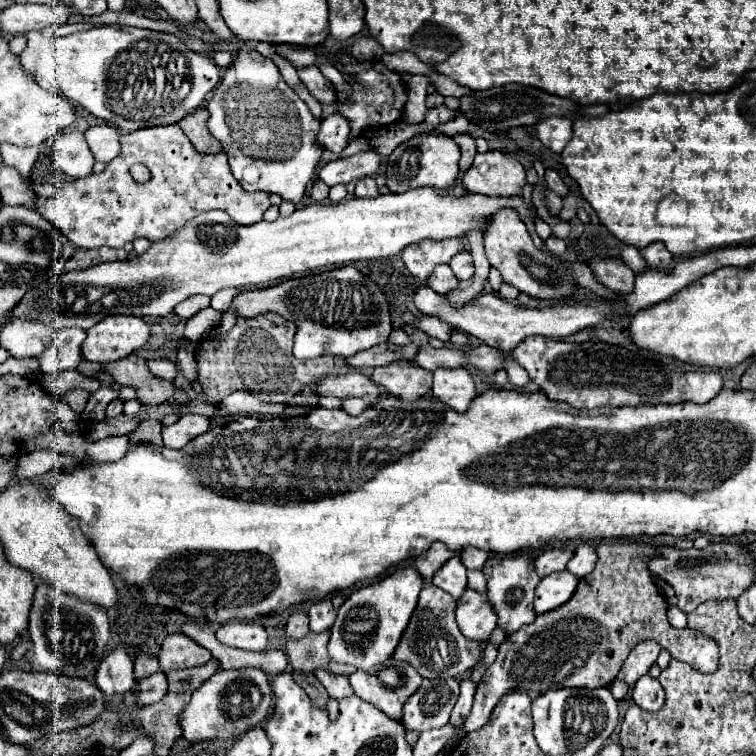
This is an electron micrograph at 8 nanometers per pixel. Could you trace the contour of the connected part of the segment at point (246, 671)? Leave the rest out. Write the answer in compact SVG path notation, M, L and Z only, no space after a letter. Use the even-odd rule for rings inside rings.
M242 668L242 670L218 670L212 678L202 682L180 712L180 724L182 724L182 738L188 742L200 742L204 738L218 738L218 740L234 740L242 732L250 730L250 726L262 724L270 714L272 704L272 690L266 672L258 668ZM250 688L256 688L260 692L260 704L250 704ZM244 692L246 700L242 704L230 704L230 694Z

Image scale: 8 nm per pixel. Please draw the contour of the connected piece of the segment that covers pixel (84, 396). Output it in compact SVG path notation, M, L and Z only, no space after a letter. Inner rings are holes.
M74 388L74 390L67 391L62 395L62 398L66 400L66 398L70 398L70 408L74 410L74 412L82 412L84 410L84 406L86 406L86 402L88 402L88 398L90 398L92 394L88 392L88 390L82 390L82 388Z

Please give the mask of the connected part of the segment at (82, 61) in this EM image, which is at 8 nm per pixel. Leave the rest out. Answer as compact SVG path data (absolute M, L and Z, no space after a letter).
M100 26L54 38L52 46L62 94L124 132L176 124L196 110L220 80L216 64L208 56L192 52L174 34L130 26Z

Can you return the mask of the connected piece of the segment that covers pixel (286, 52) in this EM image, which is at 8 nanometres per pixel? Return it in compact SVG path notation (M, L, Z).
M276 46L276 52L290 60L294 66L302 68L308 64L316 64L316 52L308 48L298 48L298 46Z

